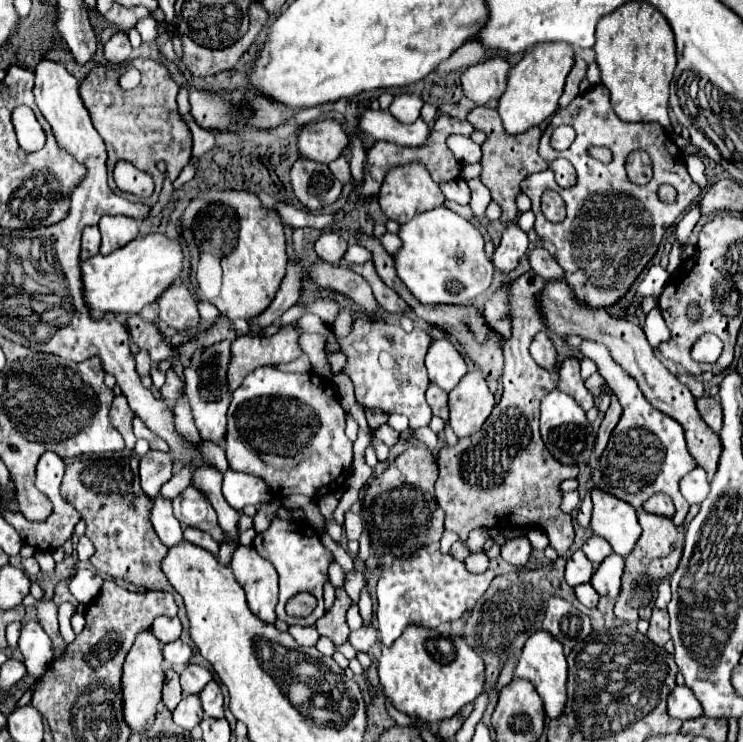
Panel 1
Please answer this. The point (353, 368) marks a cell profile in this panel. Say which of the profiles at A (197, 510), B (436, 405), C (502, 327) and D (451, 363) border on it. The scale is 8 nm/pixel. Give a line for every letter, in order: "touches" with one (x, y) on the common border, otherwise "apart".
A: apart
B: touches (426, 399)
C: apart
D: touches (424, 361)

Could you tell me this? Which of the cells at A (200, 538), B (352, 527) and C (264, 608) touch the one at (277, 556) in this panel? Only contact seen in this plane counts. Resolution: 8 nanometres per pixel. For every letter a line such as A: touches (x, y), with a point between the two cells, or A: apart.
A: apart
B: apart
C: touches (277, 576)

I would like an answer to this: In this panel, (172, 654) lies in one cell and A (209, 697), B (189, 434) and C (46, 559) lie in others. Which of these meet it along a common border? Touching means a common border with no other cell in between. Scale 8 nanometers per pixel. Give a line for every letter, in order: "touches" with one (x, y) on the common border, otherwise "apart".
A: apart
B: apart
C: apart

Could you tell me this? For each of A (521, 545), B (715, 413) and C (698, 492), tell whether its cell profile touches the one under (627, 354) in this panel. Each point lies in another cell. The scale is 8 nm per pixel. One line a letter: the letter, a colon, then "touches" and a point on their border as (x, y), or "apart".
A: apart
B: touches (702, 418)
C: touches (705, 472)

